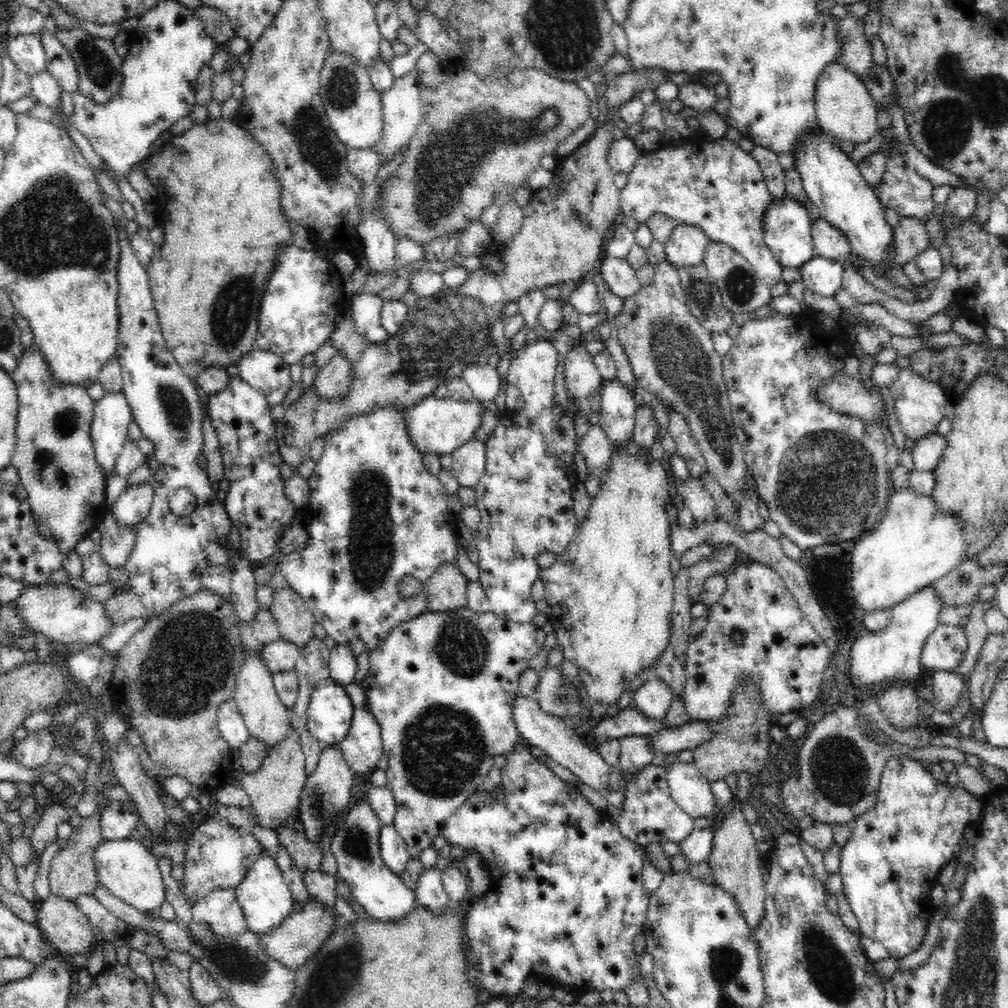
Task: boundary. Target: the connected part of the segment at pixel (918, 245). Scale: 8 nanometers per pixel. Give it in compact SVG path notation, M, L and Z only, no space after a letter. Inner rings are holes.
M900 217L891 234L891 262L902 266L931 247L925 223L917 218Z

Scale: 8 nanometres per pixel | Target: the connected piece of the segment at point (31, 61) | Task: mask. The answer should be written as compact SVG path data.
M39 33L17 34L6 37L6 53L14 60L20 71L30 76L47 70L46 51L44 51Z

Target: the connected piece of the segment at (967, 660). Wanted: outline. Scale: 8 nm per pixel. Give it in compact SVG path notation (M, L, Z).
M975 601L972 606L967 608L967 619L965 624L966 638L968 646L964 660L960 662L960 666L954 668L955 674L963 681L969 682L974 665L976 664L981 646L986 642L990 631L984 622L984 613L990 609L989 601Z

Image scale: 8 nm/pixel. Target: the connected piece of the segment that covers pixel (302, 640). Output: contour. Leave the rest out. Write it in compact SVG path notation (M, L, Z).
M286 582L285 587L273 592L273 600L268 610L274 615L279 626L280 638L294 643L302 650L312 639L314 613L306 601Z

